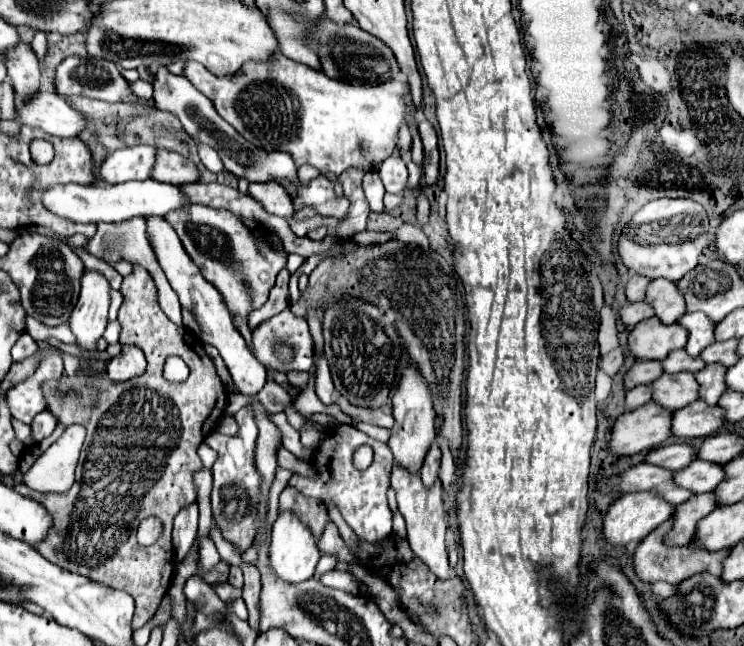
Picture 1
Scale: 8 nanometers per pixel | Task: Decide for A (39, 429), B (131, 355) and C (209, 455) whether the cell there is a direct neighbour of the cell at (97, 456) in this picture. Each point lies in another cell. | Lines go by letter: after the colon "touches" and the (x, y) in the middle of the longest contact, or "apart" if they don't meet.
A: touches (53, 429)
B: touches (136, 376)
C: touches (199, 455)

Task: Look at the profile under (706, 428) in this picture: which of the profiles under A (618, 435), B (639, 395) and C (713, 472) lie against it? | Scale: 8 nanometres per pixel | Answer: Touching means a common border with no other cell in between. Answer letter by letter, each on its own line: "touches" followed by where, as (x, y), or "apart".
A: touches (671, 423)
B: apart
C: apart

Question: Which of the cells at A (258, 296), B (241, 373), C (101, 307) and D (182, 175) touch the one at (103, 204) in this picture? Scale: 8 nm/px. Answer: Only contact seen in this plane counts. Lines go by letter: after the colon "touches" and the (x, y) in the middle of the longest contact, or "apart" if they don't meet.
A: touches (176, 207)
B: touches (153, 215)
C: apart
D: touches (164, 182)

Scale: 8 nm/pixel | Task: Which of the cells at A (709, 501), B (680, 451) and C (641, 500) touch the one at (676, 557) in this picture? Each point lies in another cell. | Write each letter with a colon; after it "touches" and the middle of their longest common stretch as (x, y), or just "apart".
A: touches (668, 533)
B: apart
C: touches (654, 528)

